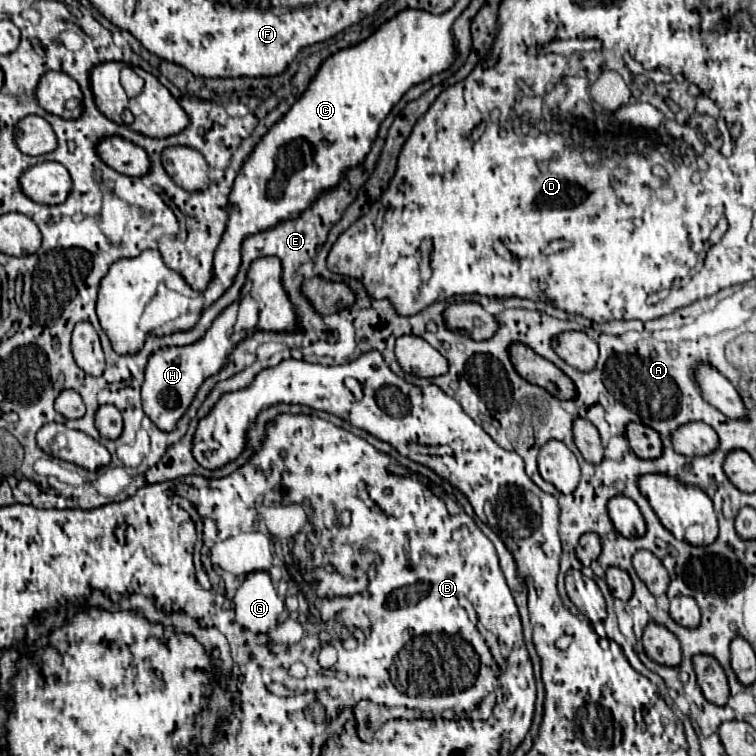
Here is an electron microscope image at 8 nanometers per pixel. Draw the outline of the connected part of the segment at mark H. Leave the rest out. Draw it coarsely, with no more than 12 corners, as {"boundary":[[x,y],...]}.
{"boundary":[[238,303],[200,341],[148,359],[144,413],[174,431],[240,341]]}

